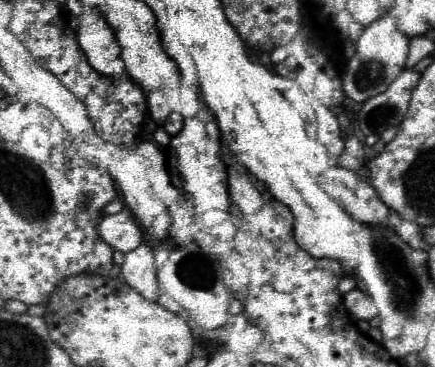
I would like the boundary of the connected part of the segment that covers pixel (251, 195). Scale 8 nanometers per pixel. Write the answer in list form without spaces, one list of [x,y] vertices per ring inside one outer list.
[[[235,168],[227,170],[227,182],[229,182],[229,196],[239,206],[239,210],[247,216],[257,212],[263,206],[261,192],[251,184],[251,178],[243,172],[237,172]]]

